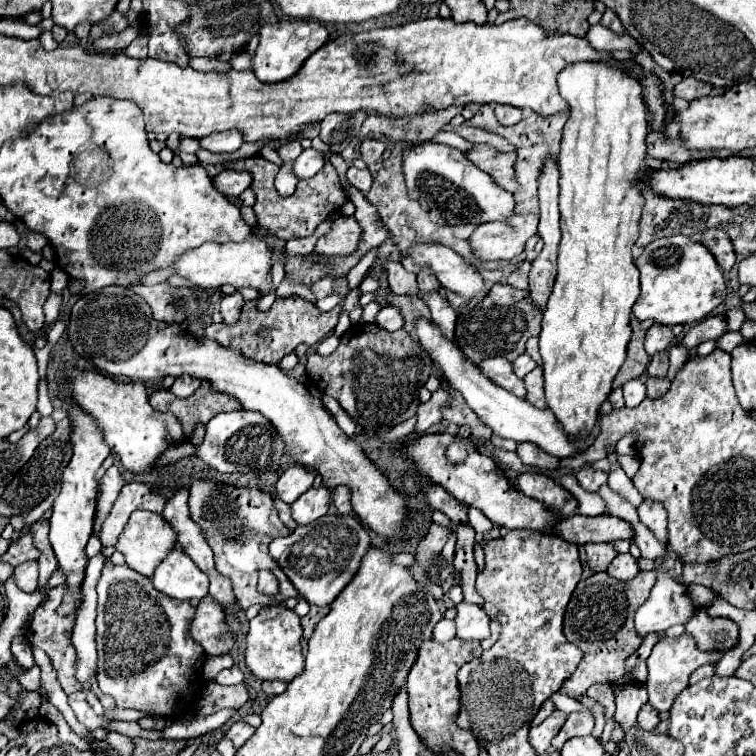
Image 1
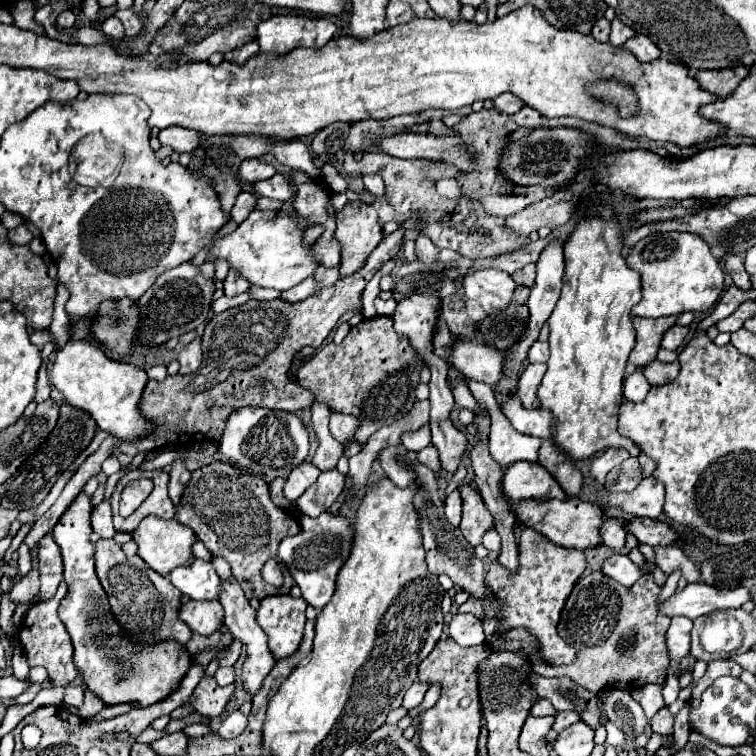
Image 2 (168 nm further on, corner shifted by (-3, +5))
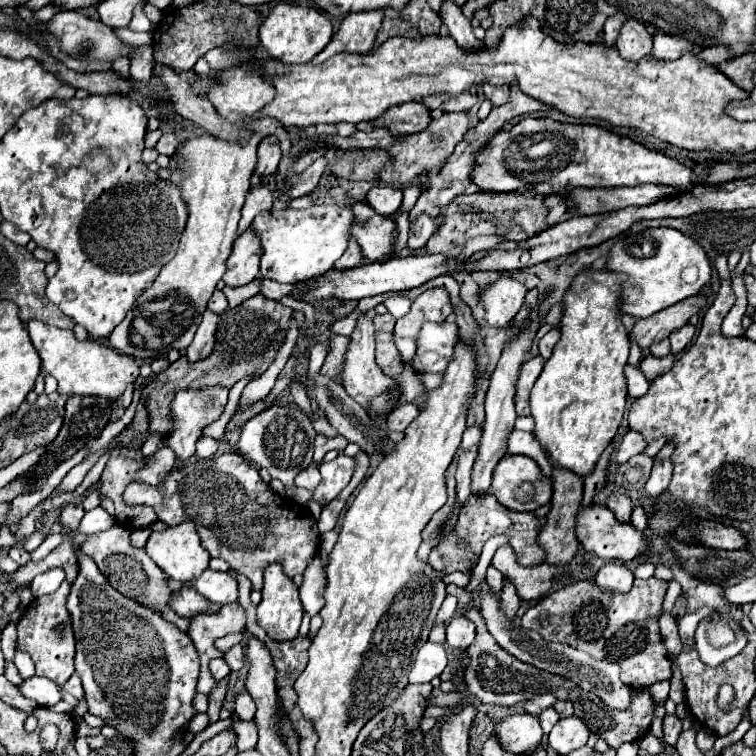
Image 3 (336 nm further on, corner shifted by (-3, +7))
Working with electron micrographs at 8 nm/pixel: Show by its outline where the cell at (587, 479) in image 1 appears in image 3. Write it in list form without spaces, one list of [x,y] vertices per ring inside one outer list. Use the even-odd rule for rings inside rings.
[[[630,430],[630,432],[624,436],[624,440],[620,442],[618,450],[616,450],[616,460],[618,460],[618,464],[628,462],[628,460],[630,460],[632,456],[636,456],[636,454],[642,454],[642,452],[646,450],[646,446],[648,446],[648,442],[644,440],[644,436],[642,436],[640,432],[636,432],[636,430]]]

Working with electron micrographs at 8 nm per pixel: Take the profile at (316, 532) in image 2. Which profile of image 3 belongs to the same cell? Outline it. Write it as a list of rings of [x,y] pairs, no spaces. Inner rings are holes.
[[[316,556],[310,568],[304,572],[304,582],[300,586],[300,600],[304,606],[304,612],[314,616],[324,606],[324,588],[326,588],[326,574],[322,570],[320,558]]]

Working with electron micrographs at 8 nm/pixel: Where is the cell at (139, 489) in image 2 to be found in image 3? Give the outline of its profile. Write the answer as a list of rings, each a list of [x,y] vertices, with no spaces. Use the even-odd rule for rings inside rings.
[[[238,452],[180,466],[166,474],[160,486],[130,484],[124,498],[130,504],[154,508],[158,518],[168,526],[192,520],[202,546],[214,558],[230,562],[232,570],[246,574],[254,590],[262,588],[262,574],[270,562],[280,562],[286,576],[292,578],[310,566],[320,546],[320,532],[310,510],[274,492]]]

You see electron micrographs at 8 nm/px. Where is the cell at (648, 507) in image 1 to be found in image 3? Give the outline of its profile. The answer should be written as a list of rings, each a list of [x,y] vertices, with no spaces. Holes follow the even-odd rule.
[[[654,458],[654,466],[652,466],[652,472],[650,472],[650,478],[644,486],[644,494],[650,496],[650,498],[658,498],[670,484],[670,478],[672,478],[672,460],[666,458],[666,460],[658,460]]]

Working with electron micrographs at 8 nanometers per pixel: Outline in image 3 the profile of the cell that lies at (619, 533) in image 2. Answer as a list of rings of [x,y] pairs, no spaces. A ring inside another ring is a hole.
[[[612,492],[606,506],[614,512],[614,516],[620,522],[630,522],[630,514],[632,514],[632,500],[630,496],[626,496],[626,492]]]

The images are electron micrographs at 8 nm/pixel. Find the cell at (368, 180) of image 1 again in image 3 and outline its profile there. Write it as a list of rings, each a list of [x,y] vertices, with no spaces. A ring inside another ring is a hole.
[[[374,186],[366,194],[366,204],[382,216],[392,216],[402,206],[402,190],[392,186]]]

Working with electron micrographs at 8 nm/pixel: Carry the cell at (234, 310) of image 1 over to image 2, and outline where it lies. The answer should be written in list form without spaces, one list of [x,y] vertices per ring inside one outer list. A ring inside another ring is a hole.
[[[234,270],[228,272],[228,276],[224,280],[224,296],[234,298],[234,296],[246,292],[248,288],[250,288],[250,282],[248,280],[242,280],[242,276],[238,276]]]

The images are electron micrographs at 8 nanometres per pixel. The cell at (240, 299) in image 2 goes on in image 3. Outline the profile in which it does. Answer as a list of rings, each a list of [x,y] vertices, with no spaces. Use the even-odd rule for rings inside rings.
[[[216,288],[216,290],[214,290],[214,294],[212,294],[210,302],[208,302],[208,308],[210,308],[212,312],[216,312],[216,314],[222,314],[222,312],[228,308],[226,296],[224,296],[224,292],[222,292],[220,288]]]

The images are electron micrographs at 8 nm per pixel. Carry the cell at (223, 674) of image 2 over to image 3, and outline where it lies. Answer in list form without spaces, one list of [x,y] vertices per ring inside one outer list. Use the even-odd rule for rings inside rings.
[[[218,658],[218,660],[210,660],[210,672],[212,672],[212,676],[216,678],[216,680],[222,680],[222,678],[226,678],[228,674],[230,674],[230,668],[228,668],[228,664],[224,662],[224,658]]]

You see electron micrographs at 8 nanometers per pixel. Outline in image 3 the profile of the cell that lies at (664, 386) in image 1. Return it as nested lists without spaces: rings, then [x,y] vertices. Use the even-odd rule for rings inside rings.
[[[648,354],[648,356],[640,362],[640,366],[638,366],[638,368],[644,372],[646,380],[648,380],[648,382],[652,382],[656,376],[660,376],[660,374],[668,372],[668,370],[674,366],[674,360],[676,360],[676,356],[674,356],[674,354],[668,354],[668,356],[664,356],[664,358],[656,358],[656,356]]]

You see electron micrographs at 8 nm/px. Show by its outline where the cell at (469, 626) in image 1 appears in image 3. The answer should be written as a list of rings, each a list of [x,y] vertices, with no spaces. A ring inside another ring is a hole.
[[[464,616],[452,618],[450,624],[446,626],[446,642],[454,650],[466,650],[474,642],[474,636],[476,636],[476,626]]]

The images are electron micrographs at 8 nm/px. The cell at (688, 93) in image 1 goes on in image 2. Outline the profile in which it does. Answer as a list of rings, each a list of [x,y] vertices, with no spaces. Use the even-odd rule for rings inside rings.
[[[730,68],[726,72],[698,72],[696,80],[706,92],[718,98],[726,98],[728,92],[732,92],[740,84],[740,80],[746,78],[746,74],[748,68]]]

